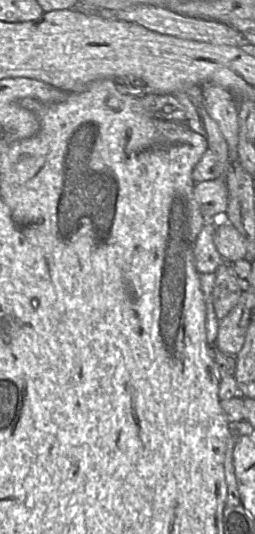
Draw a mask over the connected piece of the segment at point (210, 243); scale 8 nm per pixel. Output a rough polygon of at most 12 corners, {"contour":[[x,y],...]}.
{"contour":[[206,222],[195,247],[200,273],[215,273],[225,260],[214,244],[219,223]]}

